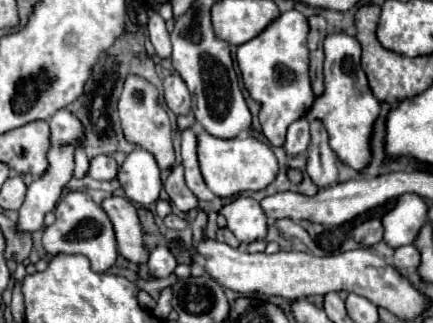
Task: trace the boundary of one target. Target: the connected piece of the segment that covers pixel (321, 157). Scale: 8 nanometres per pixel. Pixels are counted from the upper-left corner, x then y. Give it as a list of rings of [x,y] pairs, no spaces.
[[[311,121],[311,145],[307,149],[307,173],[317,187],[329,187],[339,183],[337,157],[329,149],[327,131],[321,121]]]

